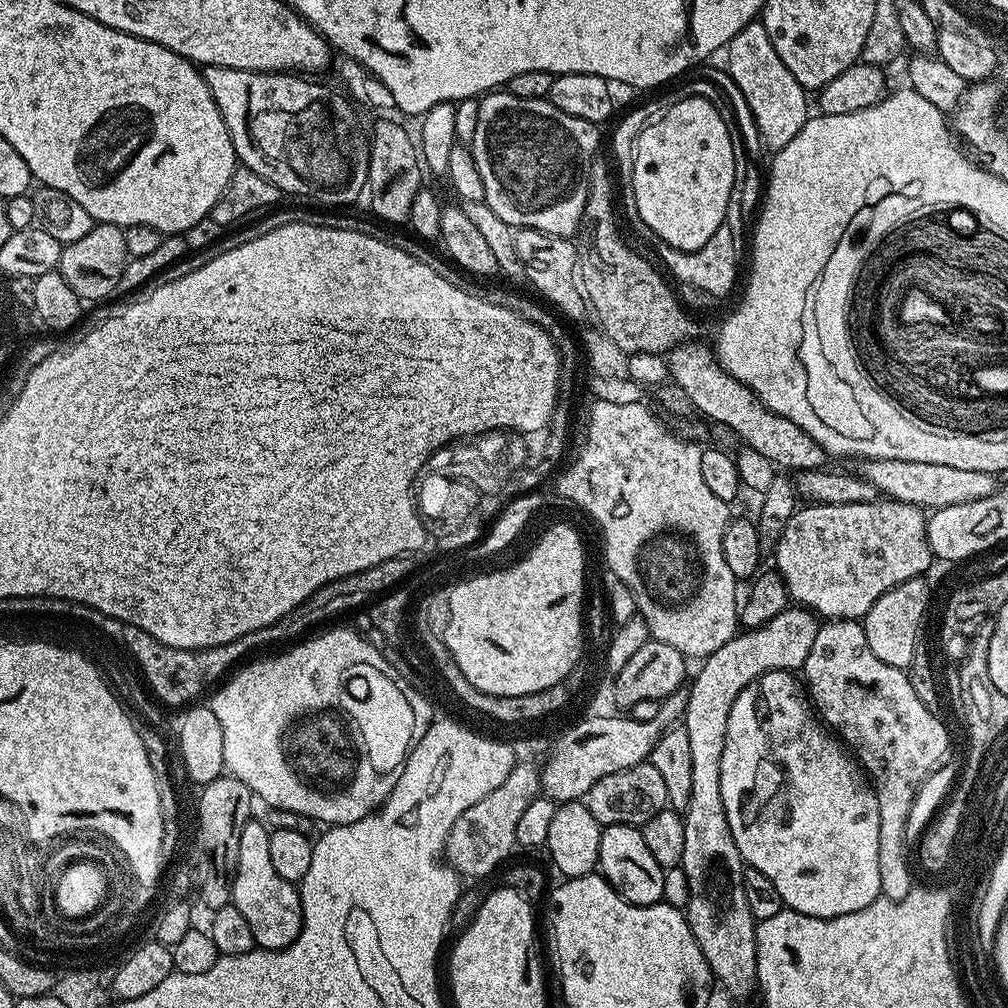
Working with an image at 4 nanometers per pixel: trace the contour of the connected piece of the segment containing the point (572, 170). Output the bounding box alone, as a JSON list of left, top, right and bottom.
[471,90,601,237]

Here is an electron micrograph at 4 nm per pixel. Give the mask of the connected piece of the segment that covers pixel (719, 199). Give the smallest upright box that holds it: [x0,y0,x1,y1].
[630,95,734,252]

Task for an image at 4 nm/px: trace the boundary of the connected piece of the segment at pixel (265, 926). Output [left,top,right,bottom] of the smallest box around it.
[230,818,306,950]

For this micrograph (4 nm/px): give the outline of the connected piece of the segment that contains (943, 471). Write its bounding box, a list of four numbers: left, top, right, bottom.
[859,458,998,510]

